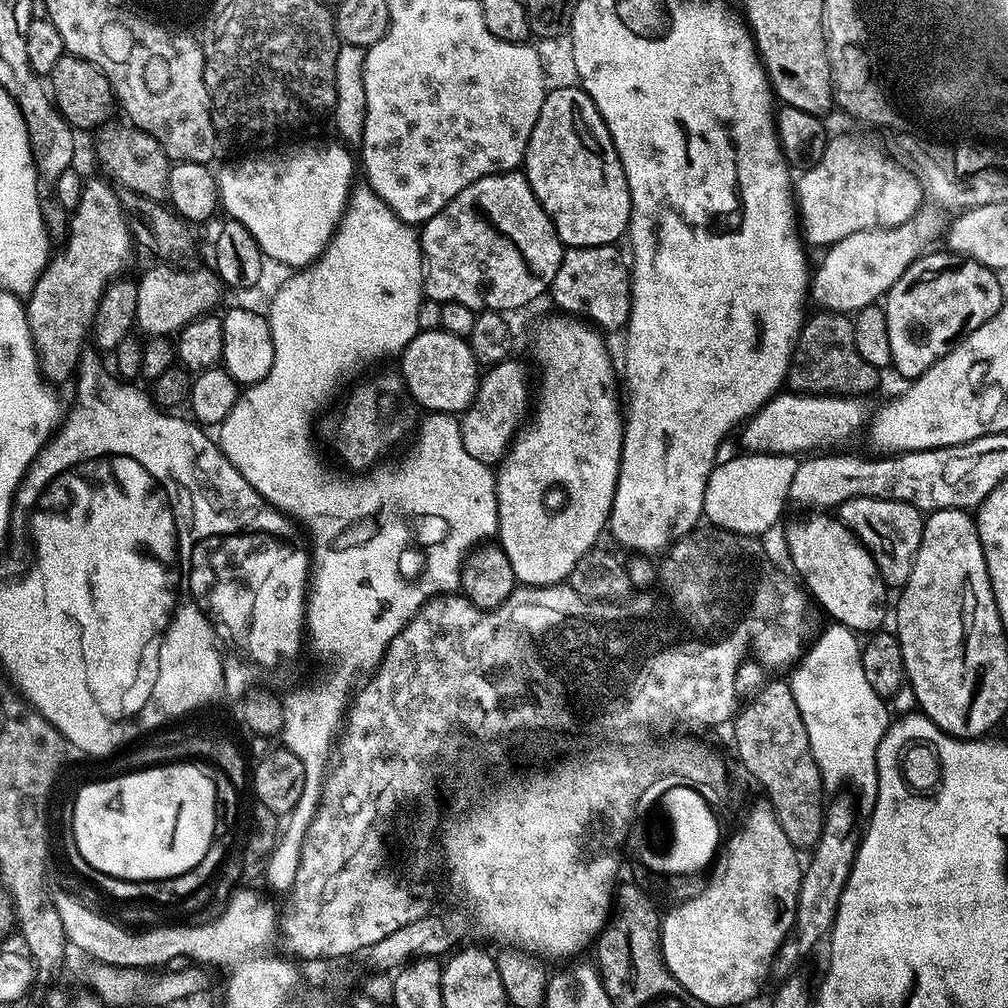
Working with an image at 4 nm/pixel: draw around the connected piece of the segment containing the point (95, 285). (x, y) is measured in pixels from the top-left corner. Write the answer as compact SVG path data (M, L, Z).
M92 178L85 183L82 198L71 213L68 239L59 249L60 256L53 255L49 259L47 268L30 289L32 297L28 304L26 300L34 360L39 375L48 376L52 384L73 379L80 363L80 349L86 344L84 319L95 317L105 288L119 273L116 271L122 264L122 257L130 248L126 213L116 200L113 189L98 181Z

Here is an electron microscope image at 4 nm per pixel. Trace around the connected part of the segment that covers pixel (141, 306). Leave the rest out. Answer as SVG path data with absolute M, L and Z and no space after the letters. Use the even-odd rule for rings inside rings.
M160 264L157 268L150 269L137 281L138 306L136 307L137 327L142 328L149 337L163 336L175 333L184 325L197 320L199 316L207 316L220 300L222 281L211 267L208 268L171 268L168 264Z

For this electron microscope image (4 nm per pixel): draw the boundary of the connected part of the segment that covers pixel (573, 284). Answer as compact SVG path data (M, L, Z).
M616 244L565 247L564 257L550 287L550 297L562 307L559 309L583 314L601 329L625 327L630 311L630 272L618 249Z

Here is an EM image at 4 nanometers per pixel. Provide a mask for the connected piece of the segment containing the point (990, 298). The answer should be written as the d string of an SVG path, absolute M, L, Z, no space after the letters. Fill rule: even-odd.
M932 250L918 257L902 274L902 278L894 282L894 286L882 300L892 355L891 367L896 368L897 374L905 376L905 381L908 382L930 370L930 366L938 363L965 336L978 330L978 326L989 320L1000 309L1002 303L1000 284L996 281L997 273L993 269L967 256L957 255L951 250L936 251Z

